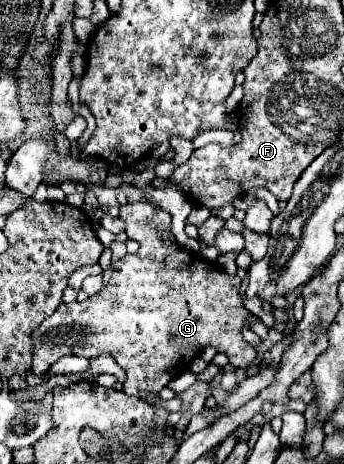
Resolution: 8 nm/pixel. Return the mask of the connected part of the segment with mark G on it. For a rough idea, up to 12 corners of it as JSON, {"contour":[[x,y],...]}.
{"contour":[[120,206],[140,244],[84,302],[34,330],[34,374],[108,354],[157,395],[214,346],[248,368],[240,276],[164,240]]}

